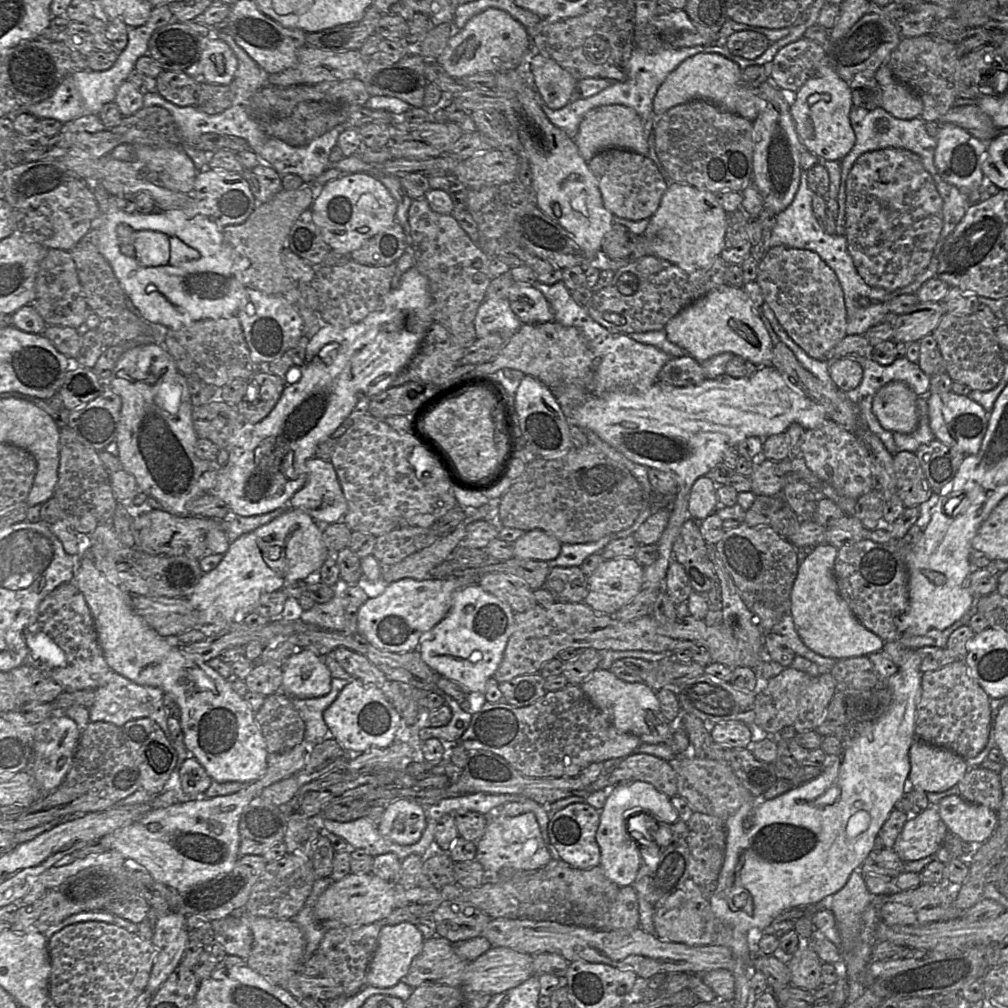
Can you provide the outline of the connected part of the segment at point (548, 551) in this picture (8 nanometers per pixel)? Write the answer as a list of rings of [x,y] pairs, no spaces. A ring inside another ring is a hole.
[[[540,529],[524,532],[513,542],[513,558],[549,562],[560,553],[561,543]]]

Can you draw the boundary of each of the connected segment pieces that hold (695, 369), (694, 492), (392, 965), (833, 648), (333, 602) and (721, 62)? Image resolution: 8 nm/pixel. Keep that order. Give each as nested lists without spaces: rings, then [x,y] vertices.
[[[690,355],[670,359],[657,377],[657,381],[675,387],[698,385],[705,379],[700,363]]]
[[[707,476],[699,477],[692,485],[688,512],[689,518],[702,521],[719,506],[716,495],[716,483]]]
[[[410,922],[382,926],[377,947],[368,968],[367,985],[389,988],[399,983],[408,973],[412,960],[421,952],[423,943],[422,933]]]
[[[823,543],[798,566],[790,596],[796,632],[808,648],[824,657],[843,659],[880,652],[885,642],[856,618],[839,593],[834,572],[837,554],[835,546]]]
[[[341,579],[331,587],[334,592],[332,599],[326,603],[315,603],[311,609],[302,612],[300,619],[331,631],[358,633],[357,613],[361,605],[367,601],[367,594],[357,584],[348,584]]]
[[[698,53],[680,63],[659,86],[653,100],[653,113],[658,118],[670,108],[701,99],[718,108],[748,119],[752,123],[763,110],[759,88],[749,88],[742,82],[738,64],[716,53]]]

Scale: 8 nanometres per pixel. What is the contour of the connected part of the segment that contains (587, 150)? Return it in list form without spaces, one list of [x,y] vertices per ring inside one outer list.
[[[603,105],[589,110],[583,117],[574,142],[583,159],[589,162],[605,149],[618,148],[648,156],[648,141],[645,137],[641,117],[627,106]]]

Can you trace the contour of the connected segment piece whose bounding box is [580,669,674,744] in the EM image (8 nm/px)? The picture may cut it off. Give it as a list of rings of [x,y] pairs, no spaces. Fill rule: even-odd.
[[[596,669],[580,685],[589,700],[623,733],[634,734],[645,744],[671,743],[674,725],[663,717],[656,692],[644,683],[628,683],[609,670]]]

